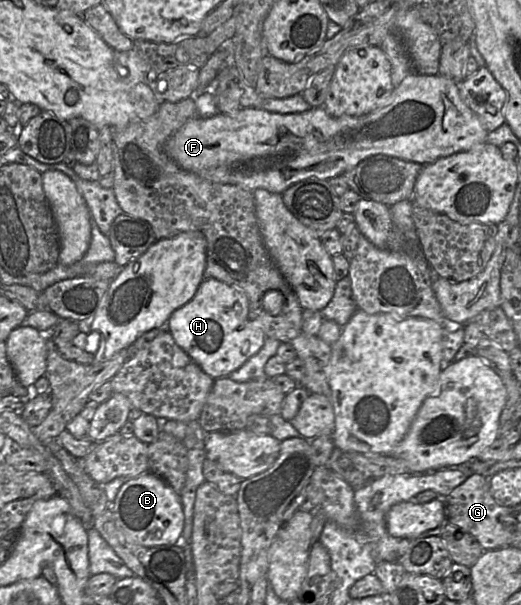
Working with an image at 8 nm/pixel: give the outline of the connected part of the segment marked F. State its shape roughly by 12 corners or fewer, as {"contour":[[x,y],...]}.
{"contour":[[439,73],[333,117],[242,108],[166,152],[215,183],[282,194],[378,154],[431,164],[488,131]]}

